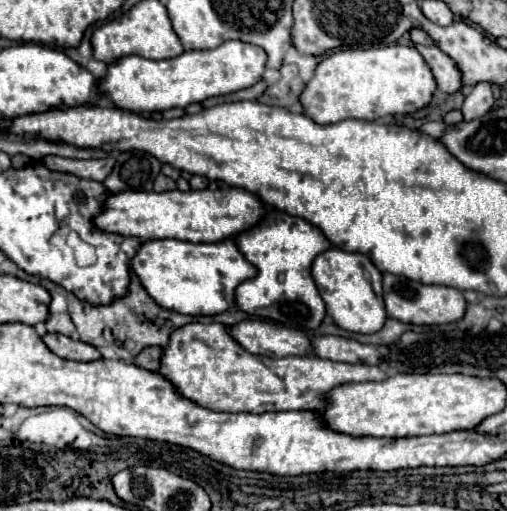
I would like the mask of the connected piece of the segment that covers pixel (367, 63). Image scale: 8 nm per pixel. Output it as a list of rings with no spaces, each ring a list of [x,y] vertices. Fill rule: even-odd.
[[[390,44],[390,46],[380,46],[380,48],[350,48],[350,50],[340,50],[328,54],[320,64],[314,74],[314,78],[306,84],[304,94],[302,94],[302,106],[304,112],[320,124],[336,124],[348,118],[356,120],[378,120],[384,116],[398,116],[398,114],[414,114],[416,110],[424,108],[430,104],[432,96],[436,92],[436,80],[422,58],[422,54],[414,46],[400,46],[400,44]]]

